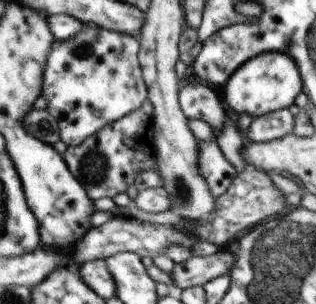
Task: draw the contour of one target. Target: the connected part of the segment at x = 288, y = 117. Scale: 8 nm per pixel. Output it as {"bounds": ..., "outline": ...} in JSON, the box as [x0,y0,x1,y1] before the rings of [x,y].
{"bounds":[243,109,295,143],"outline":[[[289,109],[277,110],[253,117],[250,127],[243,133],[245,140],[255,143],[272,142],[280,140],[288,134],[293,134],[295,116]]]}

